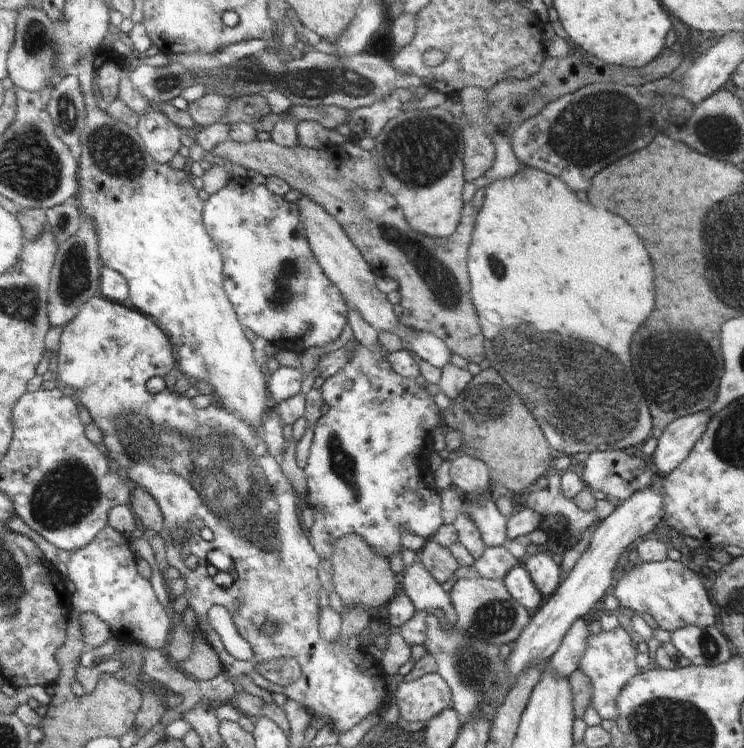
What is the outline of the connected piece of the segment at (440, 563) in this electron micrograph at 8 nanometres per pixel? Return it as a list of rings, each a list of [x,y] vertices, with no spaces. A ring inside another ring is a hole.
[[[428,540],[420,550],[422,566],[427,569],[440,584],[454,579],[454,572],[460,567],[452,553],[441,547],[436,541]]]

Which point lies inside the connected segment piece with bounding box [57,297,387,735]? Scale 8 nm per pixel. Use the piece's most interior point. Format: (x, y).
(206, 468)

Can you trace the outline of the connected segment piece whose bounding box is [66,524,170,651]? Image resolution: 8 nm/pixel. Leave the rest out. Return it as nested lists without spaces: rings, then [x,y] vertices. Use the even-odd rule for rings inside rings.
[[[106,526],[92,543],[78,551],[72,551],[66,563],[67,578],[76,588],[74,608],[79,613],[92,613],[101,618],[112,636],[121,642],[143,644],[151,649],[164,651],[164,642],[170,632],[170,618],[160,606],[148,579],[144,580],[136,570],[134,552],[128,546],[124,534]]]

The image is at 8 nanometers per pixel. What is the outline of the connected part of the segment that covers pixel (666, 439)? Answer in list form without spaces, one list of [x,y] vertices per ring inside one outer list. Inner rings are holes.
[[[706,409],[673,420],[665,428],[653,453],[652,469],[655,475],[666,476],[690,454],[694,444],[704,434],[711,418],[711,410]]]

